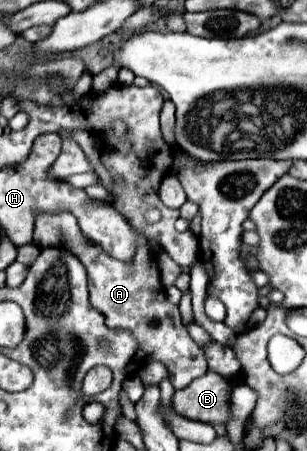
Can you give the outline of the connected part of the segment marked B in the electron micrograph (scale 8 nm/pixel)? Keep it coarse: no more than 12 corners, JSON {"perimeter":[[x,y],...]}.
{"perimeter":[[208,371],[174,393],[188,419],[230,419],[230,383]]}

